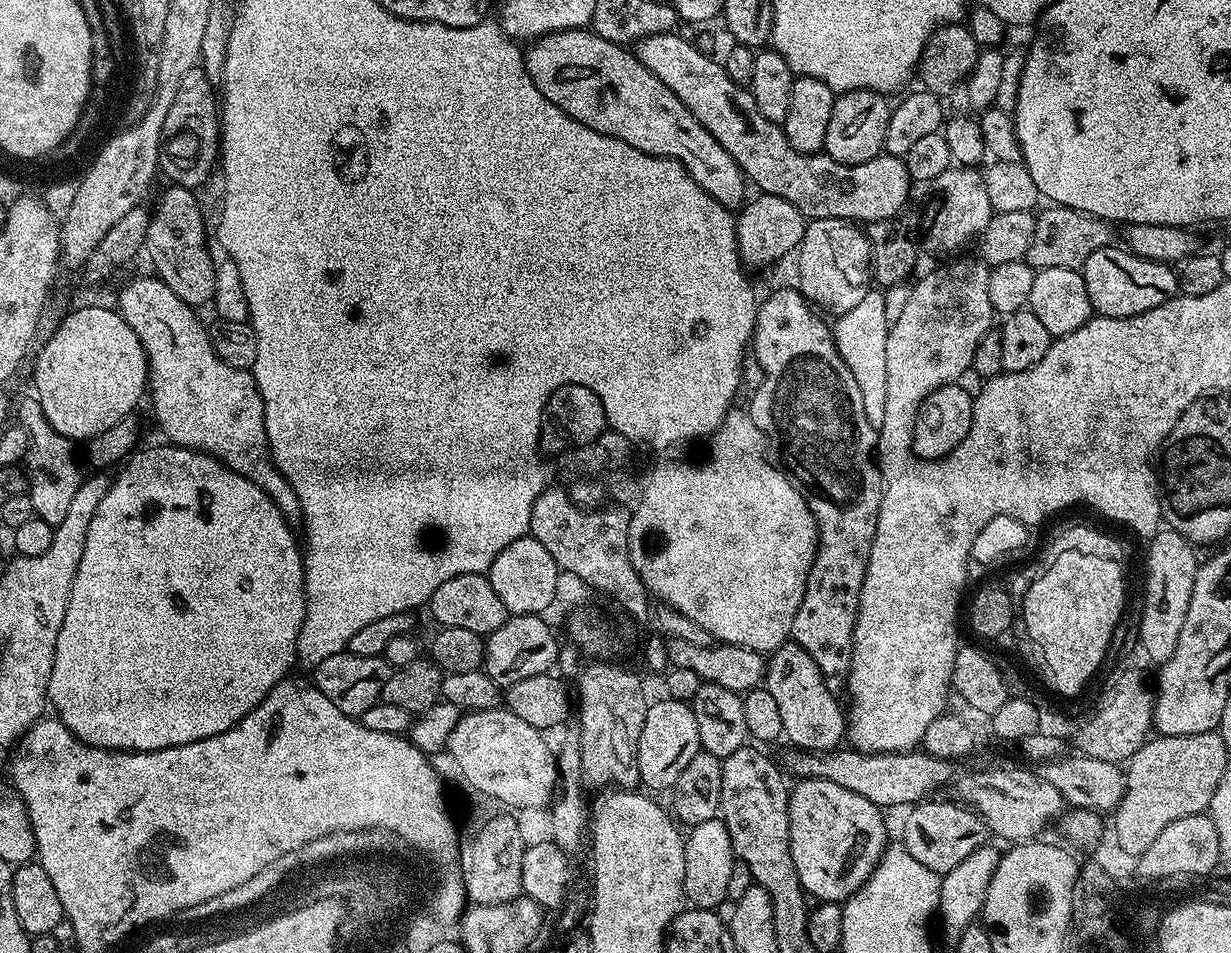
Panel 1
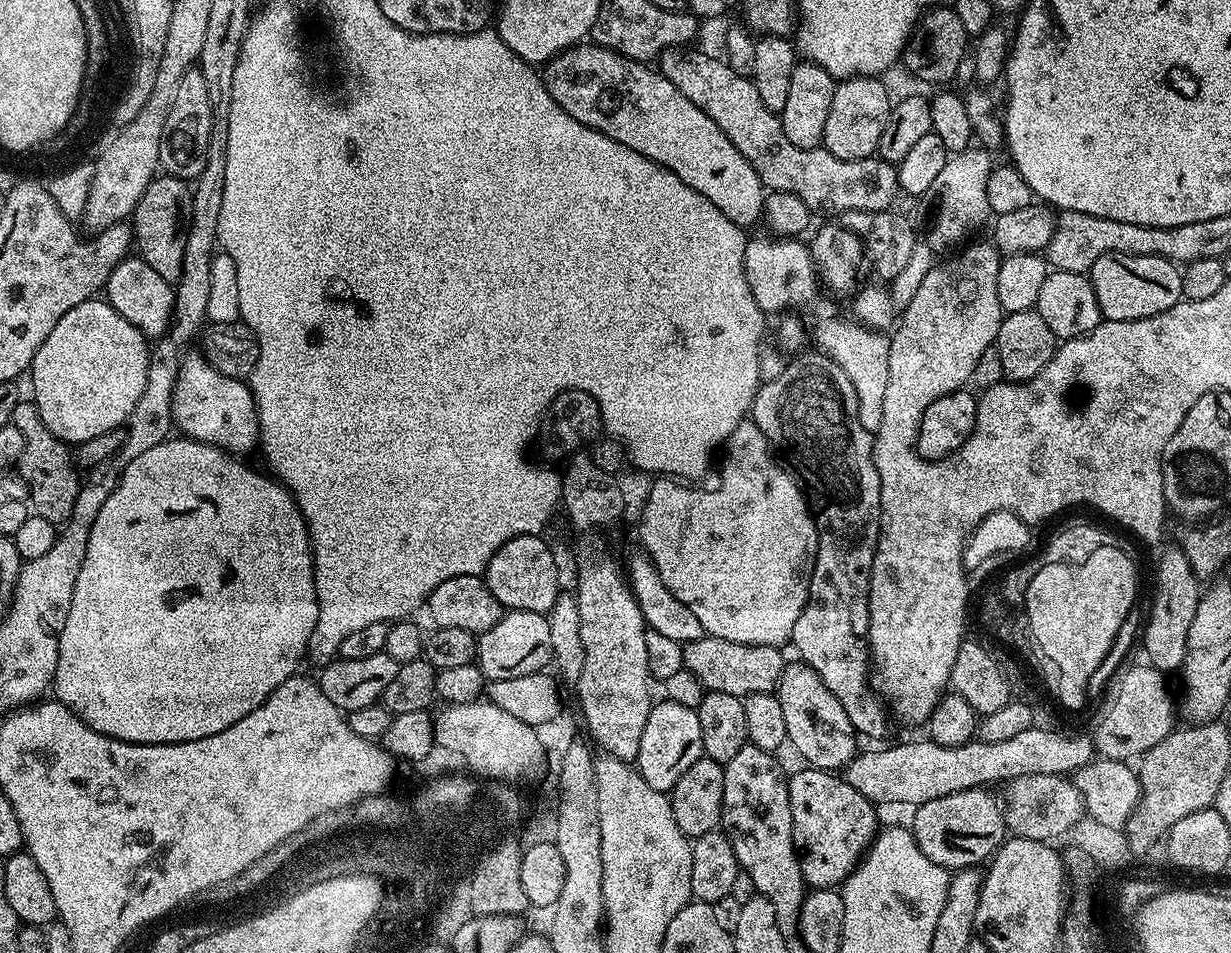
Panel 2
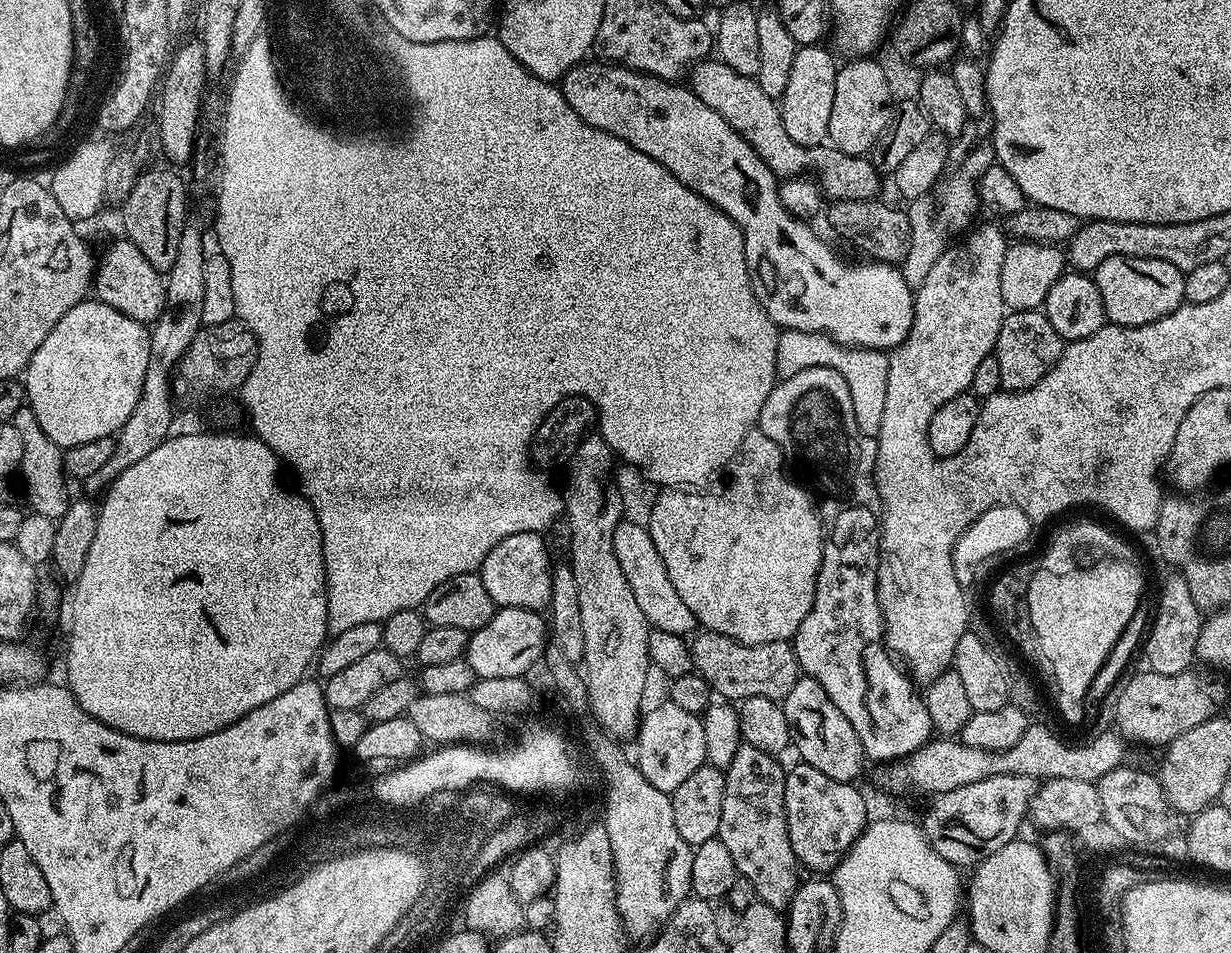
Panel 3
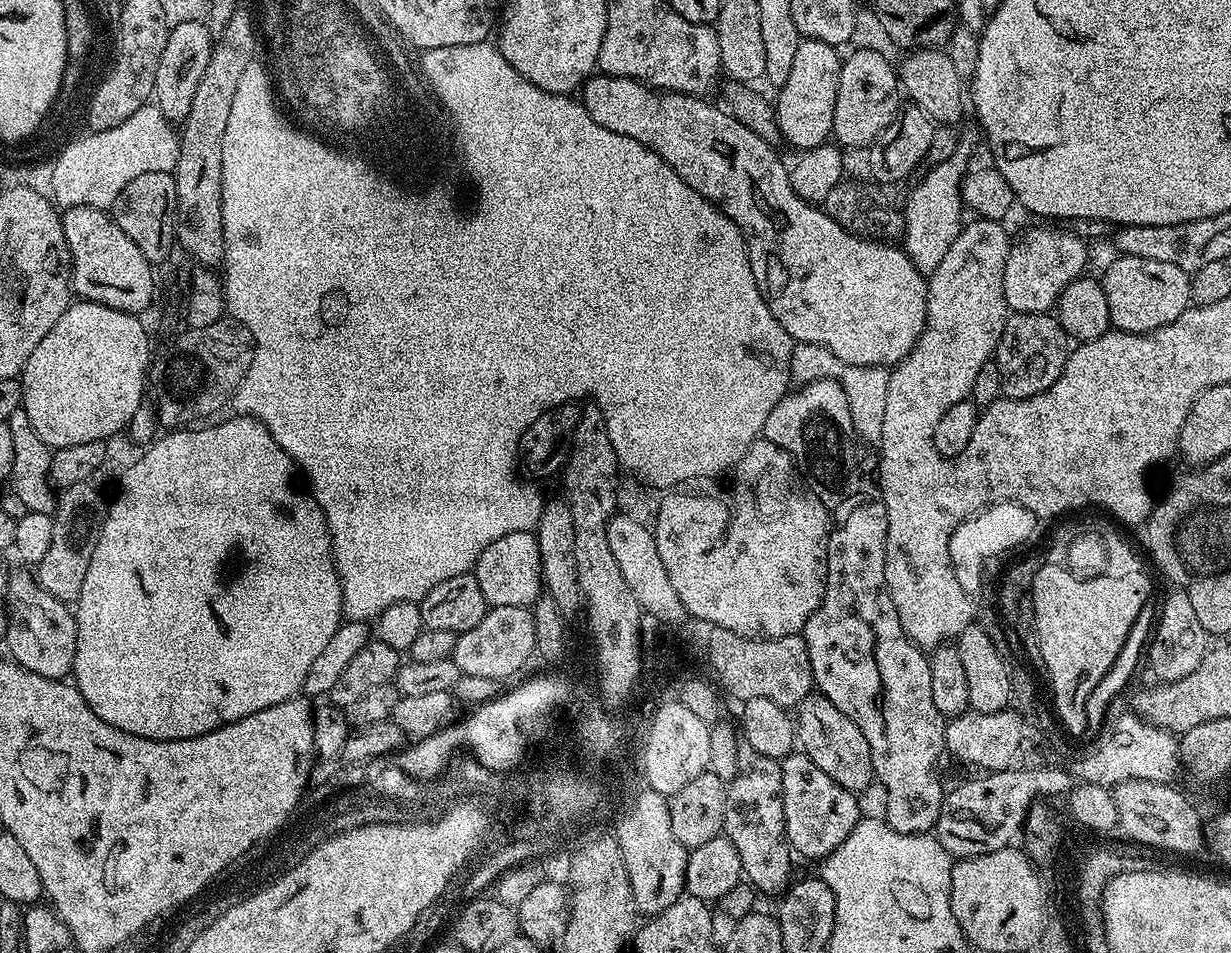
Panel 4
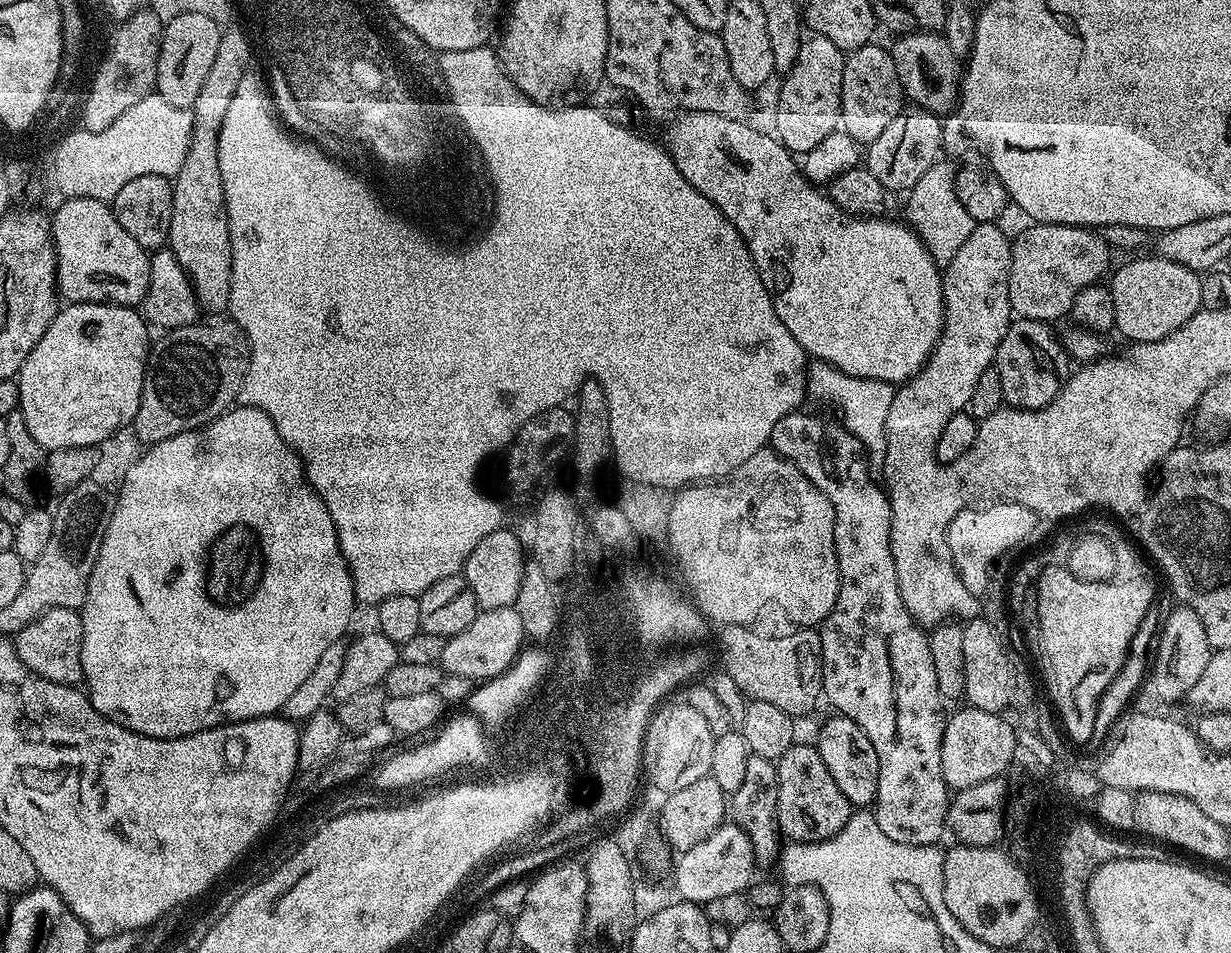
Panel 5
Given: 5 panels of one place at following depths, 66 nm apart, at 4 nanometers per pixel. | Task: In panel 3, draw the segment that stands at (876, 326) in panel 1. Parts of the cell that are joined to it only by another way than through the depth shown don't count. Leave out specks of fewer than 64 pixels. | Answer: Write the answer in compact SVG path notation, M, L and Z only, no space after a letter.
M784 330L778 338L776 351L776 370L780 374L801 372L807 368L833 368L846 378L850 386L850 402L854 402L854 418L862 434L877 437L885 412L887 372L889 353L878 348L855 348L828 336L824 332L803 332Z

